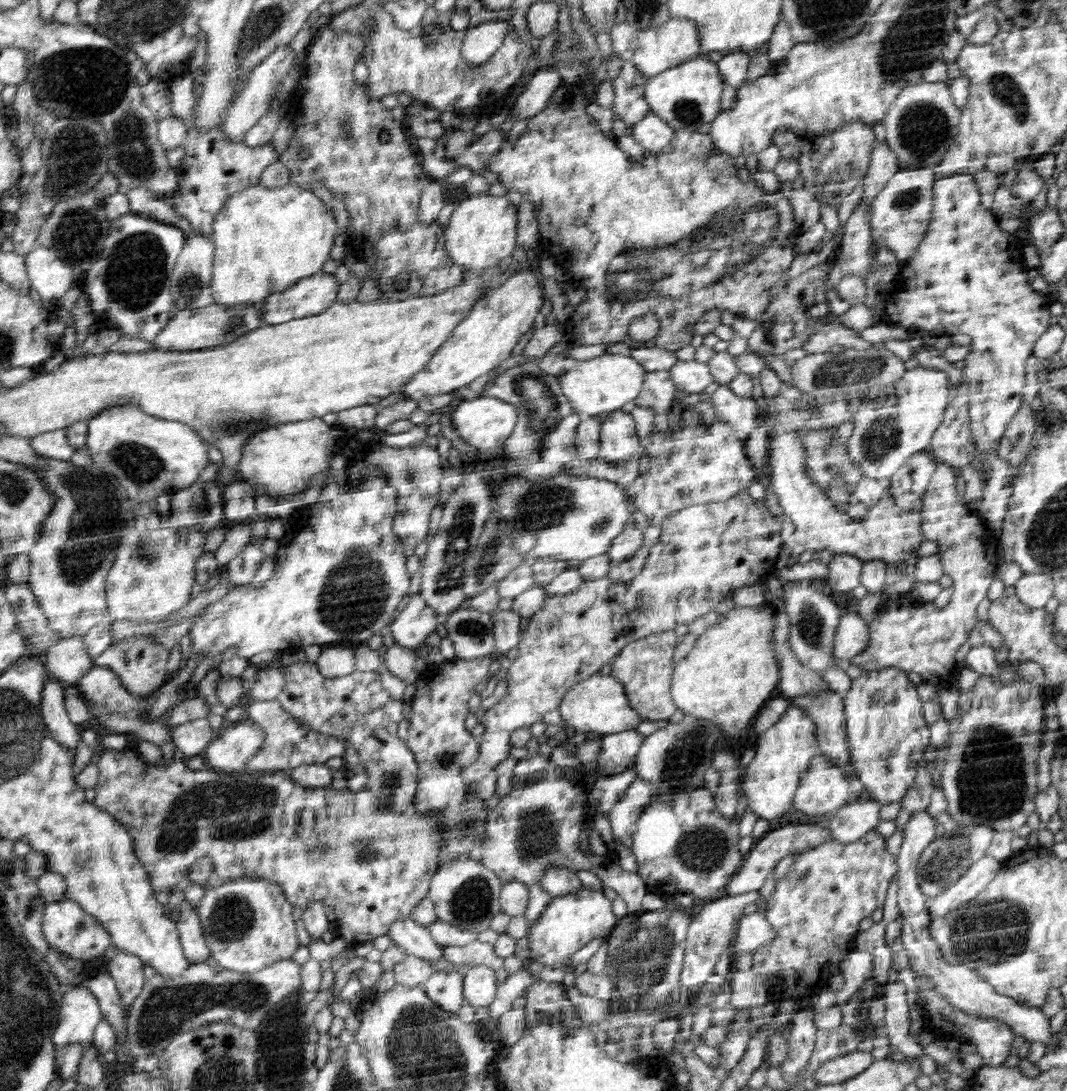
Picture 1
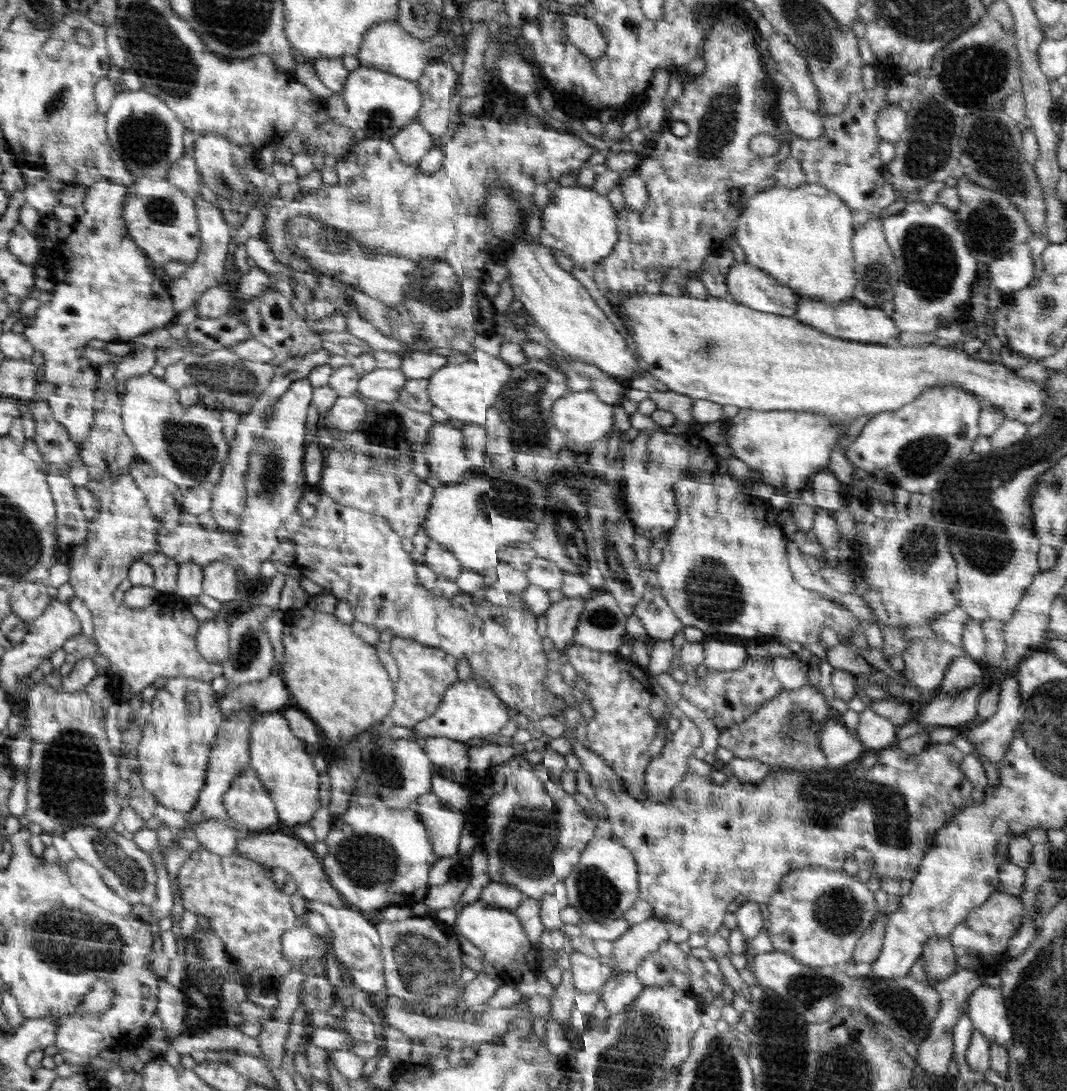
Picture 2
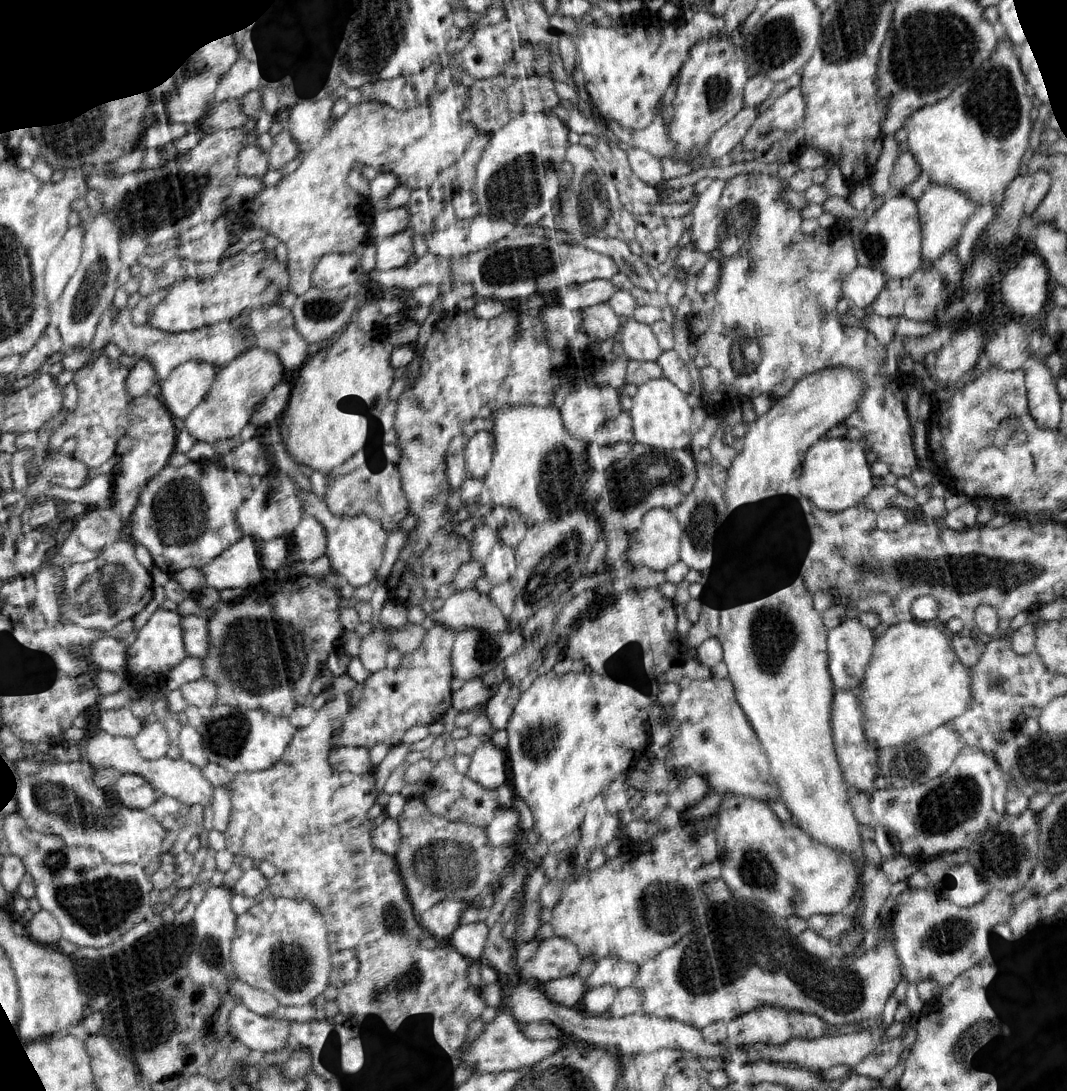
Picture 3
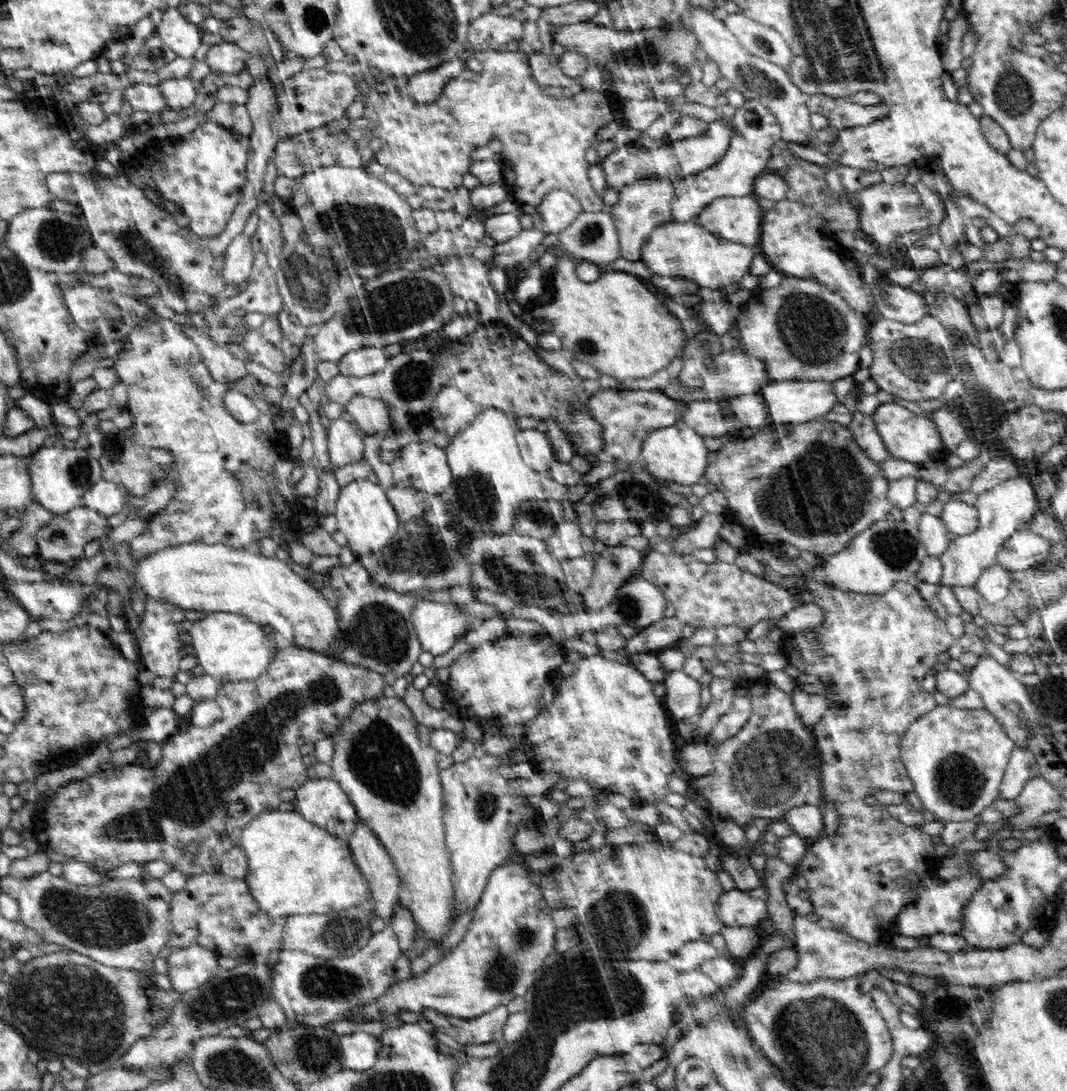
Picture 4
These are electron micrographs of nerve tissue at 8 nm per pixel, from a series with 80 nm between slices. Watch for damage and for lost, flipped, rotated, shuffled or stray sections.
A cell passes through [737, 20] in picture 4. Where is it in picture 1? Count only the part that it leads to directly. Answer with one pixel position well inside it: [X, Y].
[964, 889]

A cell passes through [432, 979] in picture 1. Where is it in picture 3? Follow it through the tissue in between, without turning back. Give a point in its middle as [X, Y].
[133, 791]

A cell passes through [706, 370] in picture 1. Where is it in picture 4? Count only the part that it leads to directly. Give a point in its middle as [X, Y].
[345, 442]

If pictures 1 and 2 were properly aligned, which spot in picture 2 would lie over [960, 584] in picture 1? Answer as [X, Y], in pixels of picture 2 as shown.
[107, 592]

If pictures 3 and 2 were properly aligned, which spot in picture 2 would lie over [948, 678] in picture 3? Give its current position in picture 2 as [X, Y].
[811, 210]

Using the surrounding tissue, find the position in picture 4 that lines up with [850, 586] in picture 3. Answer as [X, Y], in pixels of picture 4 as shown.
[286, 751]

